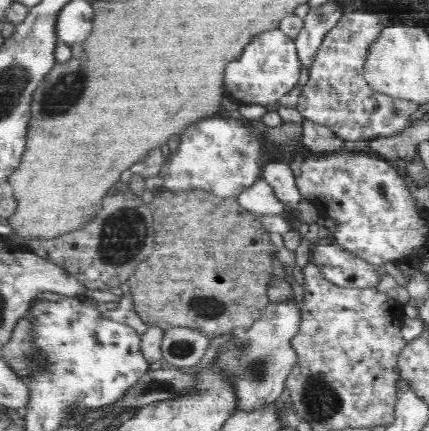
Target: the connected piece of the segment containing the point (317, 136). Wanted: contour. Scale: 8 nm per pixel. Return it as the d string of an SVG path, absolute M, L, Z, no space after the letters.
M306 117L302 118L302 124L302 143L308 154L327 155L343 149L344 140L334 135L330 128L314 123Z

